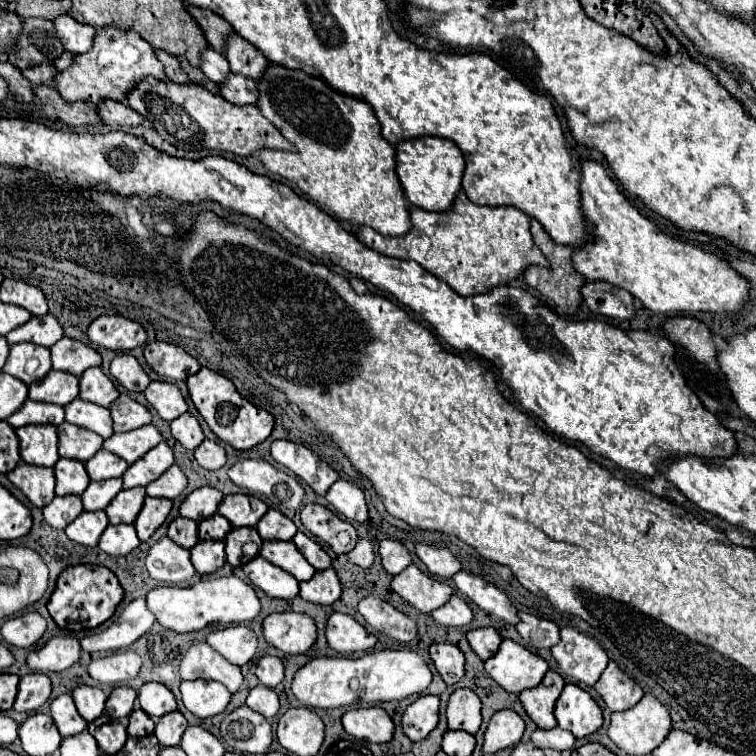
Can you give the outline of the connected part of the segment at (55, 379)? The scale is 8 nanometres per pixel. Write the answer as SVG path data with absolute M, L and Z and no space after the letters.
M51 369L43 379L29 385L29 399L55 405L69 405L79 393L79 379L67 371Z

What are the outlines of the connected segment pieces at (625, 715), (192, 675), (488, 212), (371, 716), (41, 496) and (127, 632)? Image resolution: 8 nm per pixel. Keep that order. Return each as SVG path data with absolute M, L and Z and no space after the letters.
M647 693L641 697L641 701L635 707L611 715L609 739L629 755L649 755L653 753L653 749L657 749L665 741L669 731L671 731L671 717L667 707Z
M197 643L185 653L179 673L181 673L181 679L219 681L231 693L235 693L243 683L241 669L237 665L231 665L223 655L219 655L207 643Z
M461 191L451 209L431 213L415 207L411 209L411 217L413 231L403 237L385 237L371 227L359 227L357 239L381 255L417 261L461 297L489 293L497 285L507 285L529 265L549 267L549 261L531 239L529 215L517 207L477 205Z
M379 707L347 711L343 715L343 729L349 735L369 743L387 743L393 737L393 721Z
M19 463L13 471L7 473L7 477L39 509L43 509L55 497L55 491L53 491L55 489L53 469Z
M139 597L139 599L133 599L125 607L121 617L105 631L83 637L81 647L83 651L89 651L89 653L121 649L137 641L143 633L147 633L153 623L155 623L155 615L149 611L145 597Z

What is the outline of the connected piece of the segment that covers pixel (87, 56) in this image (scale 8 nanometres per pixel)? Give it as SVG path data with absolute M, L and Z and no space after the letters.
M97 29L95 45L91 51L77 55L77 61L59 73L55 79L57 91L69 103L87 101L99 105L105 99L113 99L119 103L127 103L127 95L135 89L145 77L155 77L159 81L167 81L165 69L161 61L155 57L153 47L143 41L135 31L121 31L121 29Z

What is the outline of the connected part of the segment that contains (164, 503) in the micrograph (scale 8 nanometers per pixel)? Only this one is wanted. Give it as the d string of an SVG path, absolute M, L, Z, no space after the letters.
M145 497L145 505L135 519L137 537L141 541L147 541L155 533L155 529L161 527L161 523L167 519L169 511L171 511L171 501L169 499Z

